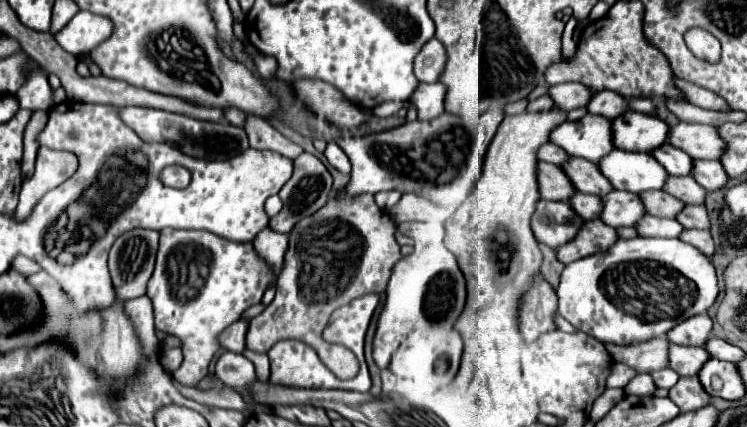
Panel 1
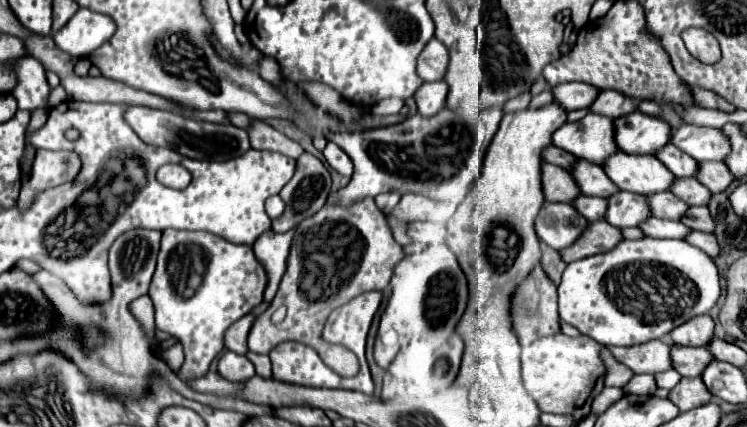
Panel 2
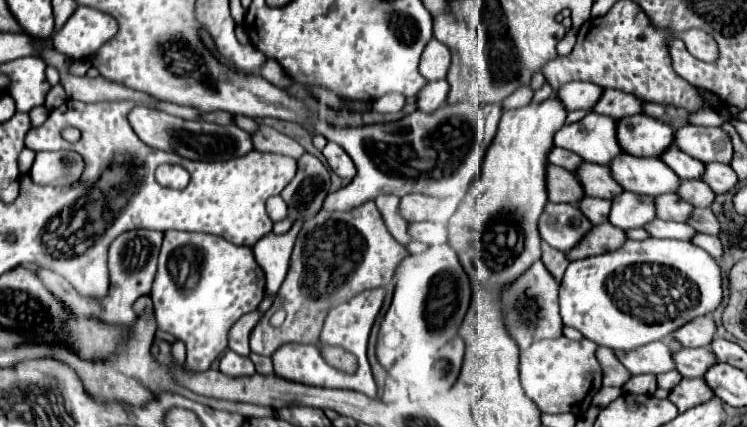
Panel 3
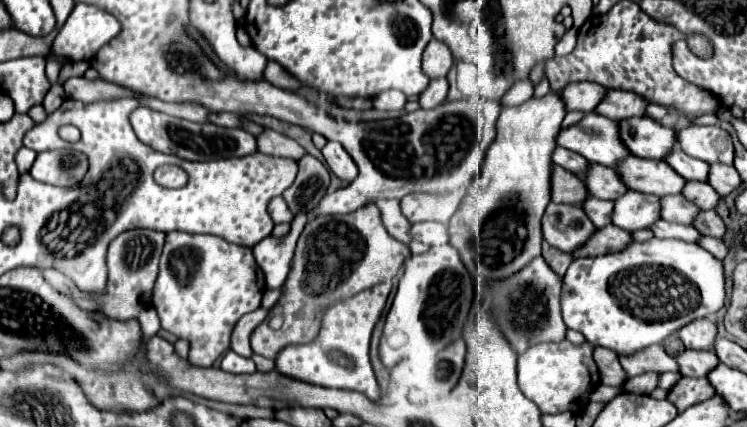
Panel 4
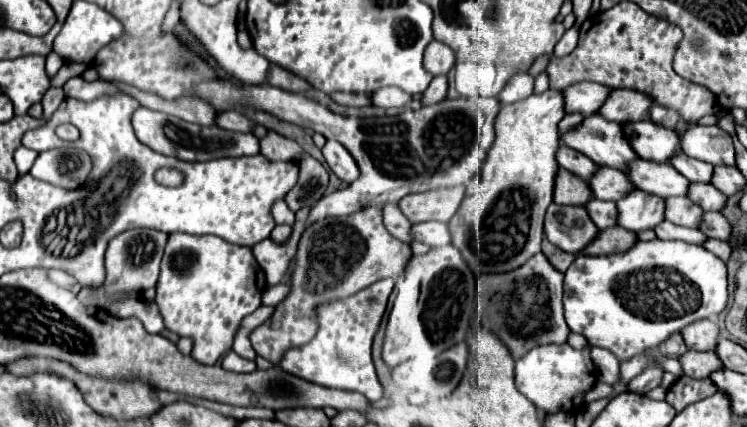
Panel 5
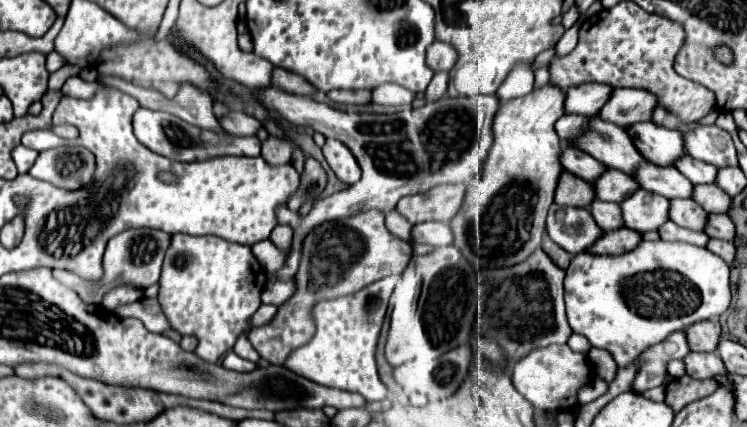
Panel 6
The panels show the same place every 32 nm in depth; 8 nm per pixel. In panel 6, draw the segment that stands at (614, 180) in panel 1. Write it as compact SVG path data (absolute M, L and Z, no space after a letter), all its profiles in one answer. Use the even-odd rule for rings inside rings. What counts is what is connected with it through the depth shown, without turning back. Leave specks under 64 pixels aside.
M652 162L638 164L632 178L640 188L660 194L664 198L690 198L692 182L682 176L674 166L658 166Z

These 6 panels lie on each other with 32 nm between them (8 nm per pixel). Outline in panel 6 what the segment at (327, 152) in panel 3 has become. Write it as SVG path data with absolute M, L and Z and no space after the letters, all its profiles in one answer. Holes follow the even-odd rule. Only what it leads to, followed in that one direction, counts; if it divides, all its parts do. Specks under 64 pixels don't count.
M328 138L322 152L324 152L324 158L326 158L328 166L334 170L334 174L342 182L354 184L354 182L360 180L360 166L358 166L356 158L352 156L352 152L344 144L340 144L334 138Z

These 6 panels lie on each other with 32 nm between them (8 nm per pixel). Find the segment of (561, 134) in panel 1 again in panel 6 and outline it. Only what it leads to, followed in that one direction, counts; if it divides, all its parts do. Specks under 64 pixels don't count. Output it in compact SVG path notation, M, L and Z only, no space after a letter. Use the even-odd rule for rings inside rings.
M592 116L588 120L588 130L584 130L572 144L588 152L592 158L600 160L608 168L622 170L626 174L632 174L636 170L636 164L644 162L640 152L636 152L632 140L628 138L626 130L602 120L600 116Z

